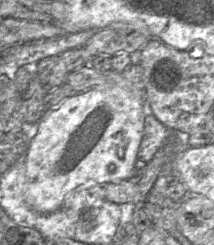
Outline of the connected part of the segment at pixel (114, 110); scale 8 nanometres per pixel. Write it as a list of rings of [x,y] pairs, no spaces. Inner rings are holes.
[[[111,86],[76,93],[58,106],[45,111],[33,129],[33,138],[25,153],[27,197],[31,205],[42,213],[54,212],[63,207],[70,193],[82,186],[128,180],[138,158],[147,110],[148,105],[142,98],[136,97],[125,88]]]

